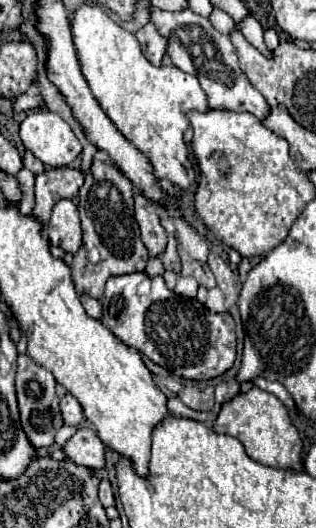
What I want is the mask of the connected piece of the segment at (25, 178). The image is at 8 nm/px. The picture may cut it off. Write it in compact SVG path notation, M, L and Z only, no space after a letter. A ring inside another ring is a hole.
M21 168L21 170L19 170L19 174L17 174L17 180L19 180L21 188L23 188L23 194L25 194L25 196L33 196L35 174L33 174L33 172L29 172L27 168Z

